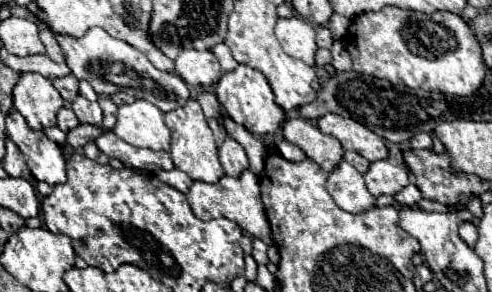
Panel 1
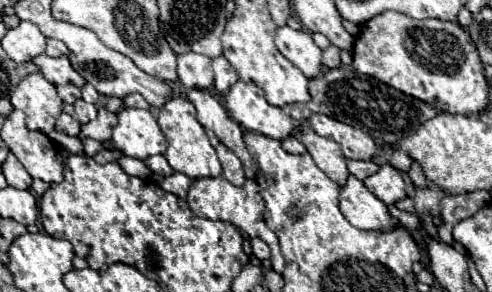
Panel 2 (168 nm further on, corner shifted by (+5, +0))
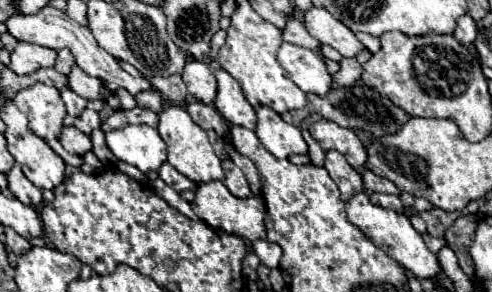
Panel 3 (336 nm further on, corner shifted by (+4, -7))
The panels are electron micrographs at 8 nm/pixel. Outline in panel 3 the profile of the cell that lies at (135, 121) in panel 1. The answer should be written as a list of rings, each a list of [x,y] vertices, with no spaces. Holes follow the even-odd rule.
[[[129,124],[121,130],[105,134],[107,146],[117,156],[143,174],[155,172],[167,160],[167,146],[159,132],[147,124]]]

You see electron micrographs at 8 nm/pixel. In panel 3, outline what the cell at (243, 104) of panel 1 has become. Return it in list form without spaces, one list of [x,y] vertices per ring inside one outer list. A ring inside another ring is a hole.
[[[259,106],[255,108],[255,112],[257,112],[255,134],[275,158],[307,154],[307,144],[301,138],[299,128],[283,122],[283,118],[269,106]]]

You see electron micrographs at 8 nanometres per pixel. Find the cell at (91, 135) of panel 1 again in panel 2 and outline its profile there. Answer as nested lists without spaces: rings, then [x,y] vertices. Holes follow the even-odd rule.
[[[100,109],[98,117],[86,125],[82,125],[80,131],[80,139],[84,137],[92,137],[96,141],[108,141],[112,135],[112,127],[118,125],[118,117],[116,113],[110,113],[108,109]]]

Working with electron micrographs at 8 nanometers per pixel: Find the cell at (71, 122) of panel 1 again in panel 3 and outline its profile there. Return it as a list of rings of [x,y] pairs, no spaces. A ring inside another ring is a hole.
[[[65,126],[59,140],[61,140],[61,144],[63,144],[63,148],[65,148],[67,152],[79,154],[79,156],[85,154],[85,152],[89,152],[89,150],[93,148],[89,136],[83,134],[83,132],[79,132],[75,126]]]

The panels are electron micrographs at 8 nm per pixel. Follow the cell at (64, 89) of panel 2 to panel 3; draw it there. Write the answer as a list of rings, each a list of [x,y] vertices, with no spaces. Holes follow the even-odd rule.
[[[69,88],[61,90],[61,98],[63,98],[65,106],[67,106],[67,114],[71,114],[71,116],[79,116],[79,114],[87,108],[87,100],[81,98],[81,96],[77,96],[77,94],[75,94],[73,90],[69,90]]]

